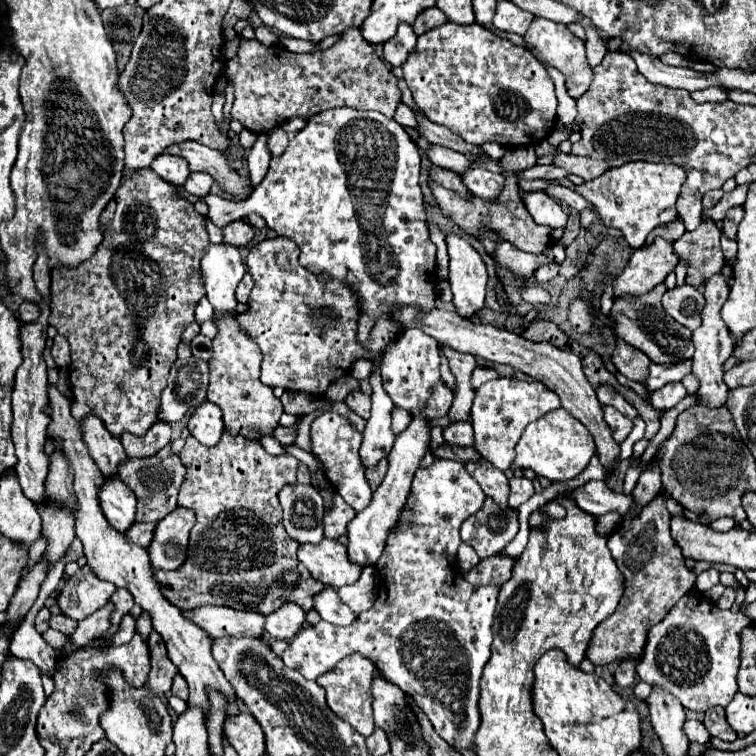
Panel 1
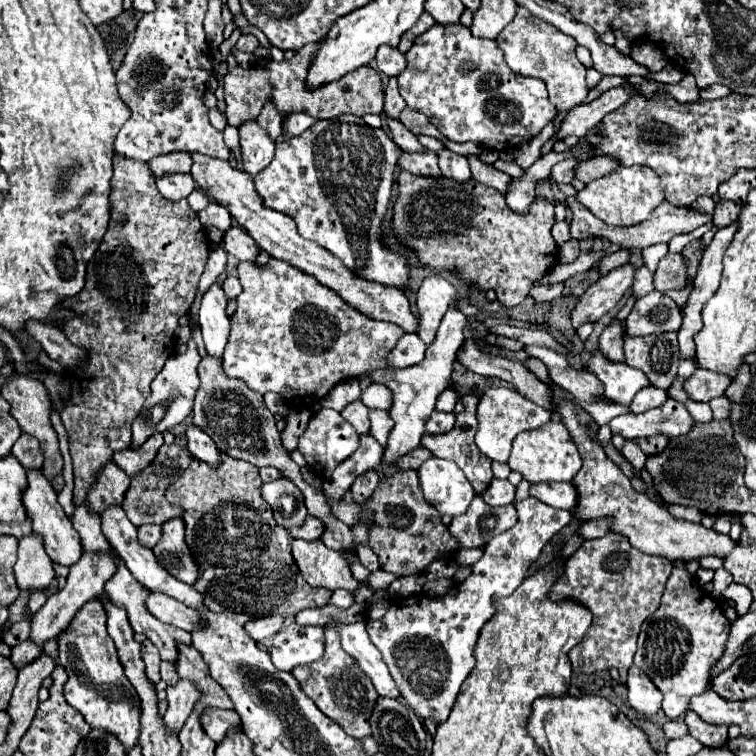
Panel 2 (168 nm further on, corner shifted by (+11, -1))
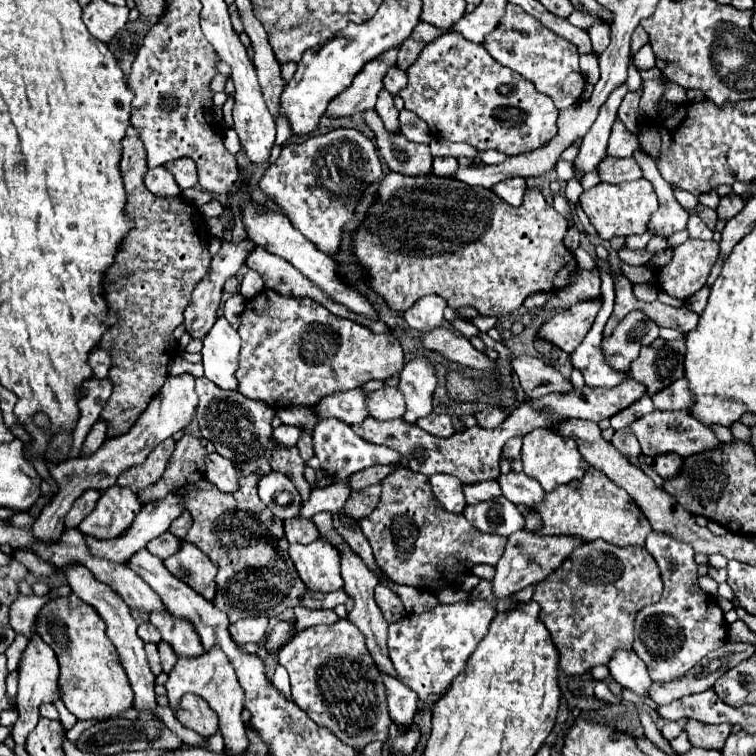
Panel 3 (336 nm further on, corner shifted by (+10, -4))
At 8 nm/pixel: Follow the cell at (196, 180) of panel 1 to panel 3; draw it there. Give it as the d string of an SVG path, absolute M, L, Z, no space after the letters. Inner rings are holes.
M165 167L149 169L145 175L145 185L157 197L179 197L181 195L179 185L173 181L173 175Z

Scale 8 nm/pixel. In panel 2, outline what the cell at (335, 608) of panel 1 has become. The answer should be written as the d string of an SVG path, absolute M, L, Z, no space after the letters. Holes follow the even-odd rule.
M330 622L328 626L334 626L342 638L342 648L356 658L356 662L360 664L360 668L372 678L372 684L376 688L376 692L384 698L400 698L398 686L394 684L388 666L382 660L382 654L378 652L378 648L370 642L368 634L366 634L366 624L364 622L356 622L356 624L338 624L338 622Z

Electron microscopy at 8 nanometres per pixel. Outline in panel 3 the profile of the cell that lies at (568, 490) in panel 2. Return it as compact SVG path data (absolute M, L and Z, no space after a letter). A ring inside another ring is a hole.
M507 473L507 475L499 475L497 477L501 489L503 489L503 495L519 505L527 505L527 507L533 507L537 503L543 503L545 501L545 489L531 477L527 477L525 473Z

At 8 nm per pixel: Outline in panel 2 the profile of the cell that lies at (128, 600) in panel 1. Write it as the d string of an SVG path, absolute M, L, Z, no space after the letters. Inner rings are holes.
M86 602L58 636L58 660L68 674L64 684L66 702L74 706L92 728L104 728L116 734L124 748L132 750L140 736L140 702L136 690L124 678L114 642L106 632L106 612L100 602Z

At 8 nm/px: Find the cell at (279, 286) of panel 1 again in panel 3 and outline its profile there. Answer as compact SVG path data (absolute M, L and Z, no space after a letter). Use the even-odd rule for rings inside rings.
M263 289L257 297L247 301L245 311L241 315L239 337L243 341L239 353L239 367L235 371L235 377L239 381L239 393L251 399L259 399L271 407L313 407L331 393L357 389L359 385L365 385L371 379L385 381L401 373L405 365L403 347L395 333L373 333L361 323L329 313L329 309L325 309L311 297L295 299L291 295L281 295L275 289Z

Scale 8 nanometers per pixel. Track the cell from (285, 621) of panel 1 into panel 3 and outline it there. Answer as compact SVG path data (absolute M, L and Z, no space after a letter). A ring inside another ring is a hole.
M249 617L245 621L237 621L237 623L231 625L233 639L239 645L263 641L267 637L267 631L269 631L269 619L265 619L265 617L259 617L259 619Z

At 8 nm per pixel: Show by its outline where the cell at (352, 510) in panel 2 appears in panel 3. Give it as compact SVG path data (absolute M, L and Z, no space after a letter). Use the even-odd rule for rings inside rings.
M399 467L397 471L393 471L381 481L381 499L377 507L373 509L373 513L369 517L363 517L359 525L371 543L379 569L389 579L401 585L411 585L411 587L429 591L429 593L437 591L439 587L451 587L459 573L469 573L471 567L477 563L497 565L507 545L505 537L483 535L479 531L475 533L475 529L465 521L463 515L453 515L453 513L443 511L443 507L439 505L439 501L433 497L429 489L429 479L421 473L411 473L405 467Z

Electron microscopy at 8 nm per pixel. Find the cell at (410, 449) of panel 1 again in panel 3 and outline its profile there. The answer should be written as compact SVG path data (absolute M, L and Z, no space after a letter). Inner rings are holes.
M427 357L411 359L401 371L397 389L403 393L407 411L403 421L417 425L417 419L433 413L433 393L437 389L437 371Z

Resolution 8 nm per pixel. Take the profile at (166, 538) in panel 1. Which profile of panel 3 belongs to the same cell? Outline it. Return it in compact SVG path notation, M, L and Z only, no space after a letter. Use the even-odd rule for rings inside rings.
M181 541L179 551L167 557L163 565L175 577L181 577L181 581L185 581L191 589L197 589L197 593L213 601L213 573L217 573L217 567L211 565L209 557L205 557L201 549L197 549L189 541Z

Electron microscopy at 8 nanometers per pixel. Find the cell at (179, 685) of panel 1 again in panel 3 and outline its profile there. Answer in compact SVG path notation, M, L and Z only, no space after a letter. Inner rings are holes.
M163 641L157 645L159 647L159 655L161 655L161 665L163 665L163 671L169 673L169 669L173 669L173 665L177 663L177 655L169 649L169 645L165 645Z

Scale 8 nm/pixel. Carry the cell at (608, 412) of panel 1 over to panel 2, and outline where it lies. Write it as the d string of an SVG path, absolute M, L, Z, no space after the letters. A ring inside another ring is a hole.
M666 400L662 406L652 408L642 414L624 414L610 420L612 434L620 434L626 440L632 438L652 438L656 434L664 434L668 438L688 434L694 426L694 418L686 410L684 404L676 400Z

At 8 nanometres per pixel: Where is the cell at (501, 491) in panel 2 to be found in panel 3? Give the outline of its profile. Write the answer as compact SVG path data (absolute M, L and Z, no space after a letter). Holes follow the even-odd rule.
M487 481L487 483L477 483L477 485L463 485L463 489L465 489L467 503L473 503L473 505L503 497L501 487L499 487L497 481Z

